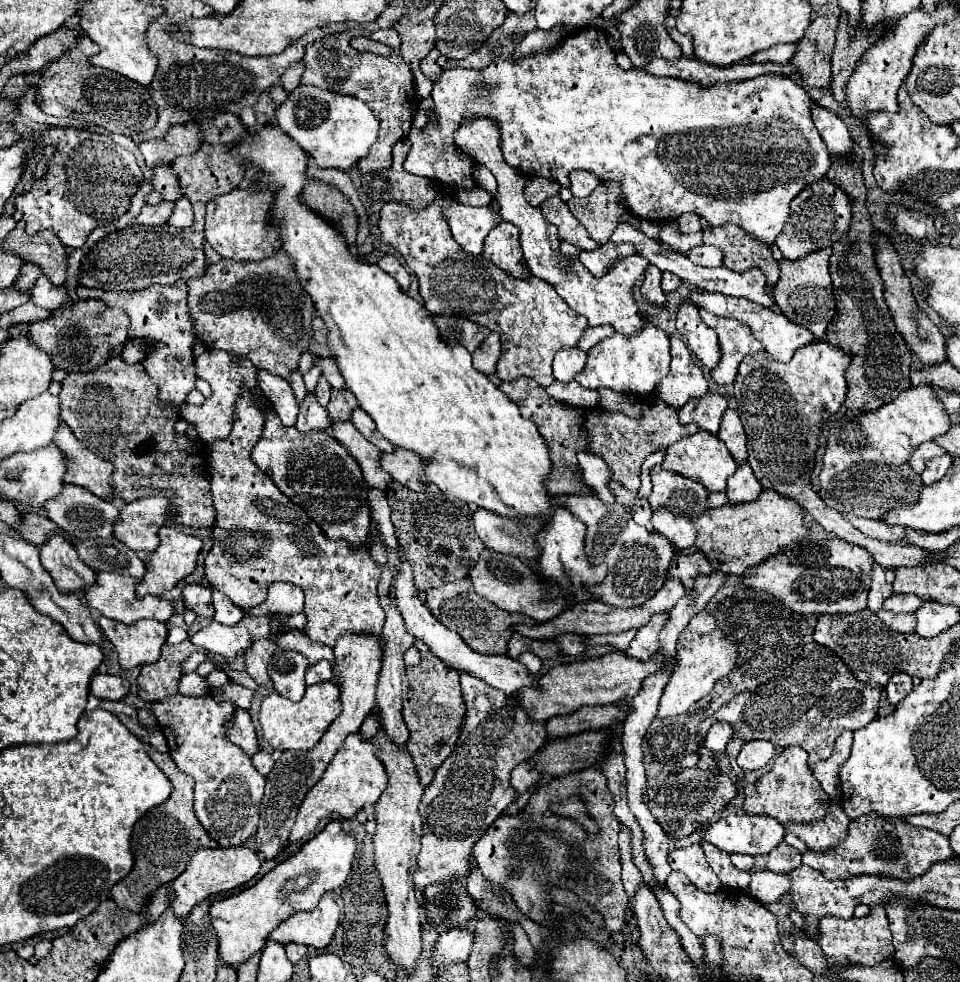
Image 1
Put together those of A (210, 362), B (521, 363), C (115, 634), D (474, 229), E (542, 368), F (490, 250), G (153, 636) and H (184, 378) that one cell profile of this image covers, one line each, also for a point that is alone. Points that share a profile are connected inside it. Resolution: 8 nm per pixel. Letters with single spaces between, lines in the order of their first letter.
A
B E
C G
D
F
H

